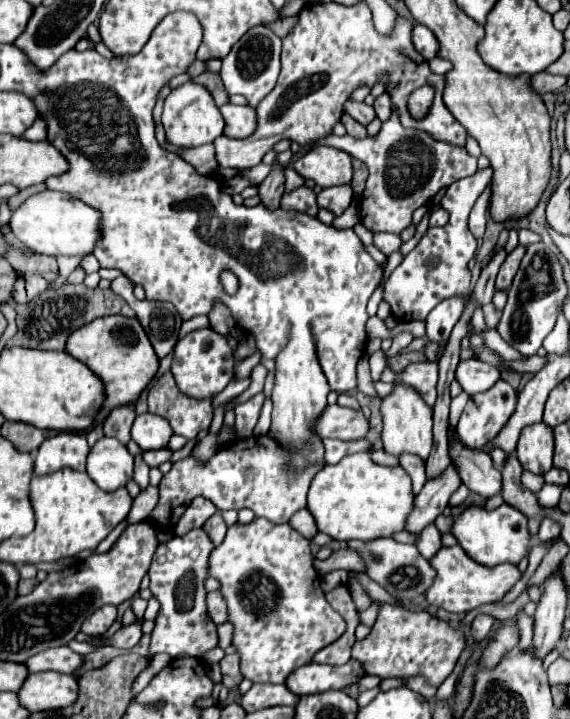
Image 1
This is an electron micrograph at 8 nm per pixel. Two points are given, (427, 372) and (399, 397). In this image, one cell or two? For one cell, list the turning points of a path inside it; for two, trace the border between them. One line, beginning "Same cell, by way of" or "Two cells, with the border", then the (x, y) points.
Two cells, with the border (395, 382), (404, 383), (404, 386), (412, 386), (413, 389), (419, 391), (420, 398), (423, 398), (425, 403), (428, 403), (431, 407), (433, 407)

